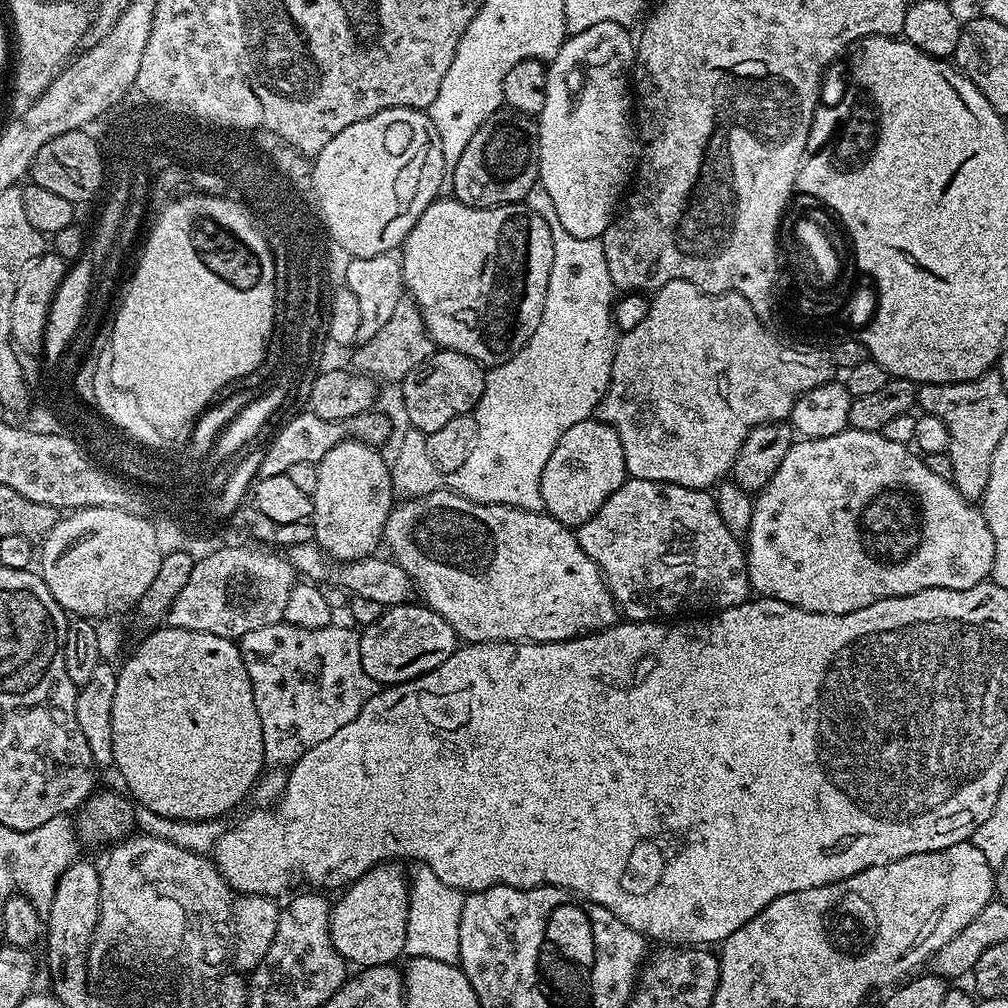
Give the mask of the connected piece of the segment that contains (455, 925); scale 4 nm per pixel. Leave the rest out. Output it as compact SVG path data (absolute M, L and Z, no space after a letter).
M423 866L411 873L408 886L408 921L406 922L406 942L404 951L409 957L437 959L438 962L456 964L460 958L458 950L458 930L462 922L465 893L446 886L434 870Z

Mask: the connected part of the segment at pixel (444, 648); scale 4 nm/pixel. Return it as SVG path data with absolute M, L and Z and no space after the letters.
M420 602L385 607L378 622L367 625L360 632L362 667L380 686L401 684L442 666L457 647L458 637L450 622Z

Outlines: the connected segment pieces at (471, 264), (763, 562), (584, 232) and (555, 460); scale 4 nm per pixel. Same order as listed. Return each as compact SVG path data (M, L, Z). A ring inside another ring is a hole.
M436 198L428 204L418 222L410 230L410 234L404 239L402 245L402 263L404 265L404 286L420 308L421 316L425 322L425 328L432 338L433 343L441 349L466 354L474 358L479 364L495 366L504 364L538 330L538 322L542 322L542 306L546 302L546 286L550 282L550 266L554 266L554 242L550 234L550 226L534 210L528 208L527 203L500 204L497 208L475 208L455 198Z
M849 426L838 434L830 434L830 438L797 439L790 450L786 450L782 466L774 470L774 478L770 478L761 492L755 493L750 530L746 537L746 559L748 582L757 597L781 600L807 612L850 614L891 596L918 594L918 590L931 588L970 590L970 586L985 583L991 577L994 566L994 534L990 534L990 526L983 511L973 501L966 499L951 480L938 478L938 474L927 469L923 459L909 445L890 442L890 438L886 438L883 432L867 432Z
M598 22L569 35L546 68L546 102L536 130L536 153L540 156L538 184L550 194L558 222L574 238L603 237L638 163L634 100L629 95L630 76L626 71L634 40L624 32L625 25ZM564 76L573 76L576 92L564 88Z
M589 418L570 426L558 438L540 479L544 512L558 522L579 526L600 509L602 502L629 479L622 442L616 431L599 418Z

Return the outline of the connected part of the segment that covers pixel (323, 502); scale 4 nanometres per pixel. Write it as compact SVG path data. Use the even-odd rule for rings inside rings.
M351 438L334 445L316 465L318 490L312 497L315 543L333 561L357 560L373 555L384 539L384 527L394 507L392 470L379 447Z

